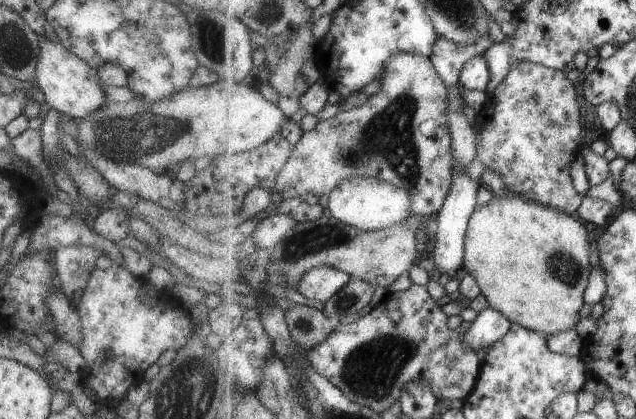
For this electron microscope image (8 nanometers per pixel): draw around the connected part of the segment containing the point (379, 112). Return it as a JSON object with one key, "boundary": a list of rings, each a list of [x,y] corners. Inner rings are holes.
{"boundary":[[[399,53],[389,61],[387,71],[380,76],[380,82],[379,93],[371,96],[365,104],[349,111],[339,112],[337,117],[322,120],[313,131],[304,134],[296,145],[293,157],[281,171],[275,191],[280,192],[284,199],[304,198],[307,195],[316,195],[320,198],[325,195],[330,196],[345,179],[361,175],[361,177],[379,178],[397,187],[409,189],[415,200],[413,215],[439,215],[444,209],[445,201],[456,179],[457,156],[453,151],[452,127],[449,123],[451,99],[447,81],[443,79],[432,59],[413,53]],[[434,118],[439,119],[446,132],[441,139],[429,137],[421,129],[423,121]]]}

